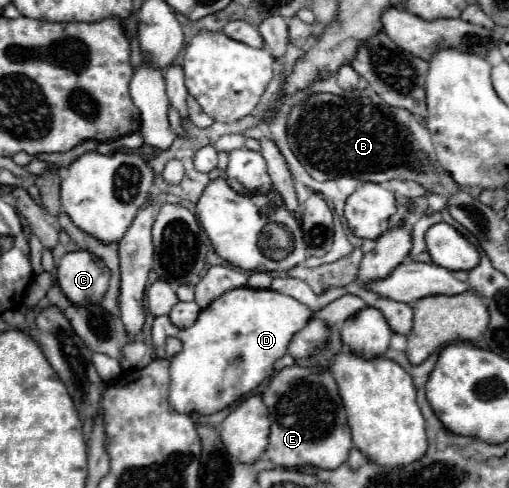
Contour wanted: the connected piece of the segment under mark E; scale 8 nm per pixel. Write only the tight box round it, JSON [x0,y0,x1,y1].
[262,365,352,471]

